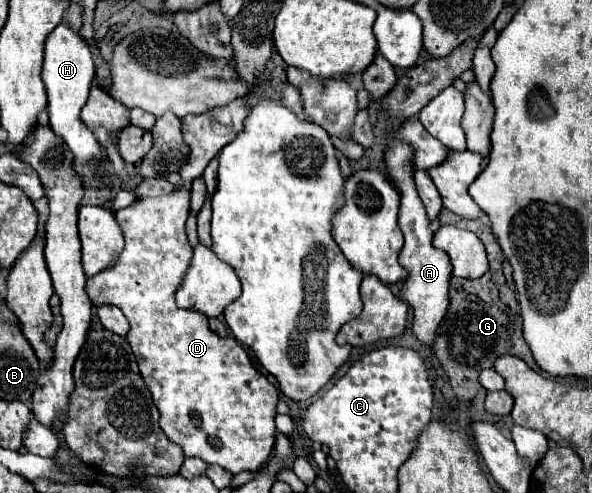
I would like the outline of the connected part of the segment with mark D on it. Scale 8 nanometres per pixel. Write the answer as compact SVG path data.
M248 97L232 101L226 107L212 109L210 113L182 119L182 135L190 145L188 163L180 169L184 185L180 185L170 195L136 199L130 207L120 209L116 213L116 221L124 233L124 251L118 255L118 261L112 269L98 273L98 277L90 277L86 283L86 293L92 305L114 305L128 317L132 329L126 339L138 361L140 375L152 393L154 405L160 411L160 429L166 433L166 437L172 443L178 443L186 457L200 457L204 463L220 465L232 475L242 471L258 471L270 459L276 433L274 415L278 389L268 383L268 379L252 365L248 353L234 337L218 337L214 331L210 331L208 317L180 309L174 301L174 295L182 283L182 277L186 275L186 267L190 265L192 257L192 247L184 231L184 223L190 213L190 185L204 173L212 157L218 155L230 141L234 141L240 131L244 131L246 115Z

